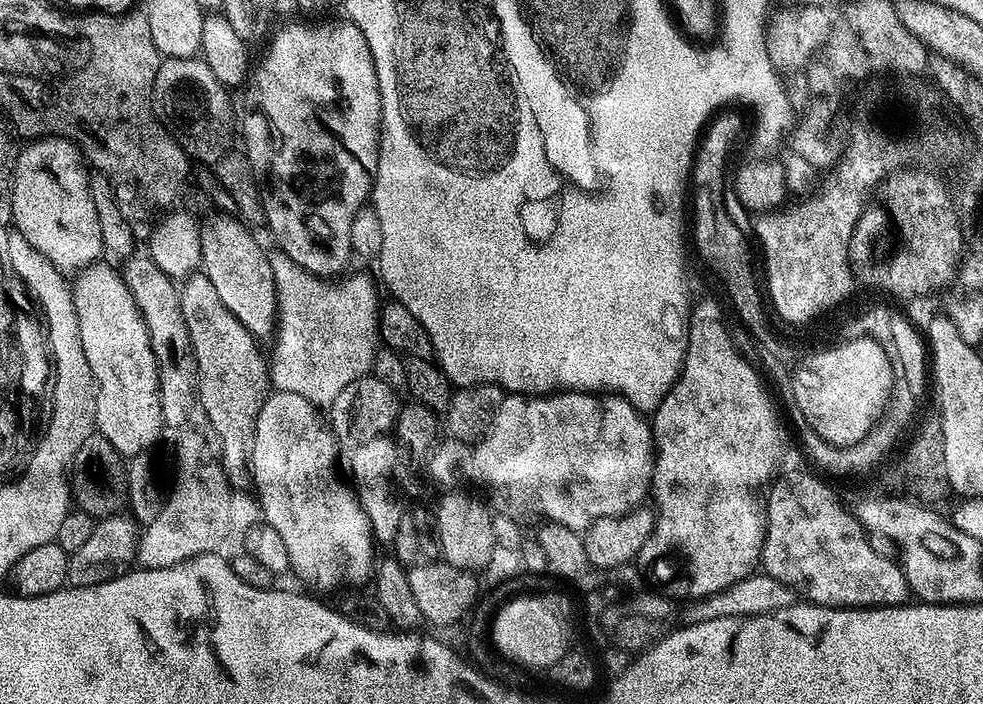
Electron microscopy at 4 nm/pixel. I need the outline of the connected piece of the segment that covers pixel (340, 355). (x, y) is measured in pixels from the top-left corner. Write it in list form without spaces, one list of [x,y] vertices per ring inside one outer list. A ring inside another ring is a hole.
[[[279,250],[273,251],[270,259],[278,307],[278,329],[274,334],[276,353],[270,356],[271,387],[278,392],[298,394],[317,406],[331,406],[334,398],[338,398],[350,382],[373,371],[378,345],[378,317],[381,314],[381,305],[376,304],[376,288],[364,276],[341,279],[340,286],[335,288],[332,285],[335,283],[306,271]]]

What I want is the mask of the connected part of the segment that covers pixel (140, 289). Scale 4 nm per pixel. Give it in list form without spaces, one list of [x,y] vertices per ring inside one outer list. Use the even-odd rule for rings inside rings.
[[[133,254],[123,261],[122,277],[132,295],[144,326],[148,331],[150,346],[156,359],[156,387],[160,393],[162,418],[169,429],[180,428],[192,416],[197,407],[196,359],[192,353],[190,334],[186,330],[186,318],[182,318],[180,293],[177,285],[164,272],[158,270],[152,257]]]

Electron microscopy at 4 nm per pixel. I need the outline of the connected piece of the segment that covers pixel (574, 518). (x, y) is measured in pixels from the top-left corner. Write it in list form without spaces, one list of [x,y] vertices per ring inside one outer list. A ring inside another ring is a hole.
[[[571,390],[555,394],[505,395],[492,427],[479,444],[478,483],[489,484],[492,488],[509,488],[522,499],[529,500],[544,518],[577,530],[586,530],[596,520],[607,516],[626,516],[639,509],[643,505],[640,503],[649,499],[658,453],[651,423],[631,401],[620,394],[601,398],[591,392]]]

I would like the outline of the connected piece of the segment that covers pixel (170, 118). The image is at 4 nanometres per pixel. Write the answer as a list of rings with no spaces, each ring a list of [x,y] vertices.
[[[202,58],[161,59],[152,87],[152,111],[164,129],[180,144],[193,161],[215,166],[233,147],[232,100],[210,66]]]

